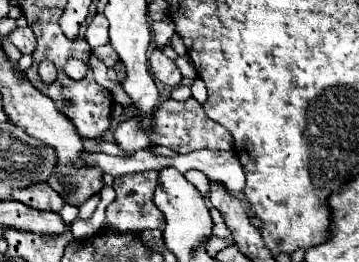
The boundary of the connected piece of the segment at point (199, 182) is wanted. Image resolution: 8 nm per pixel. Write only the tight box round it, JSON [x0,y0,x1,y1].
[184,171,210,193]

